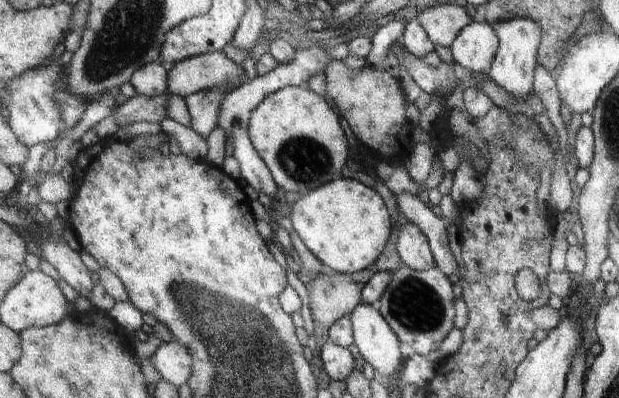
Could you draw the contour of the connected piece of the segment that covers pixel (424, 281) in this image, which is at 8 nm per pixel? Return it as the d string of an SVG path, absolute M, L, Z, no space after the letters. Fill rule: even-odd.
M404 264L394 273L377 273L365 287L363 303L378 305L400 339L429 357L443 348L445 340L456 327L458 298L453 285L449 275L438 266L423 272Z

